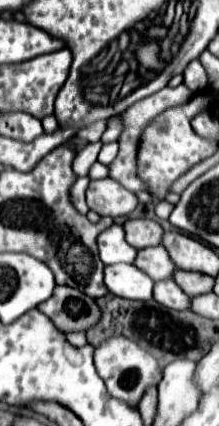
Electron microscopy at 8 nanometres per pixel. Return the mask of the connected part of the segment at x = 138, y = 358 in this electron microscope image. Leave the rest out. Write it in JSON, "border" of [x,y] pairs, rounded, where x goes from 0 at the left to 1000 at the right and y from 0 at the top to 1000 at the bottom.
{"border":[[[571,789],[498,793],[489,803],[434,817],[434,864],[443,878],[479,892],[498,925],[580,944],[589,953],[626,953],[644,944],[662,911],[735,892],[735,869],[717,859],[717,845],[689,831],[671,831],[671,822],[644,822],[607,798]]]}

